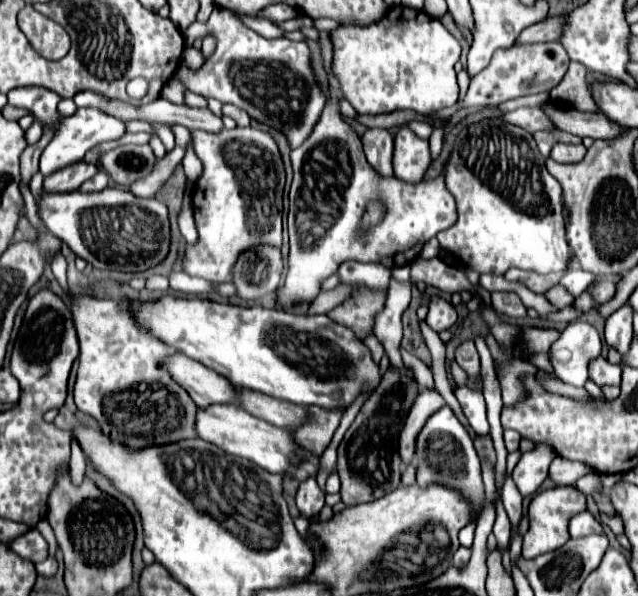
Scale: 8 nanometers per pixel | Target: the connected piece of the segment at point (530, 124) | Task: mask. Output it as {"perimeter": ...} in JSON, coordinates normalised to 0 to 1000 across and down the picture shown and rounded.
{"perimeter":[[[817,180],[817,183],[785,193],[785,200],[795,200],[795,206],[813,210],[832,223],[848,220],[848,216],[870,216],[870,210],[857,203],[857,193],[851,193],[848,180]]]}

